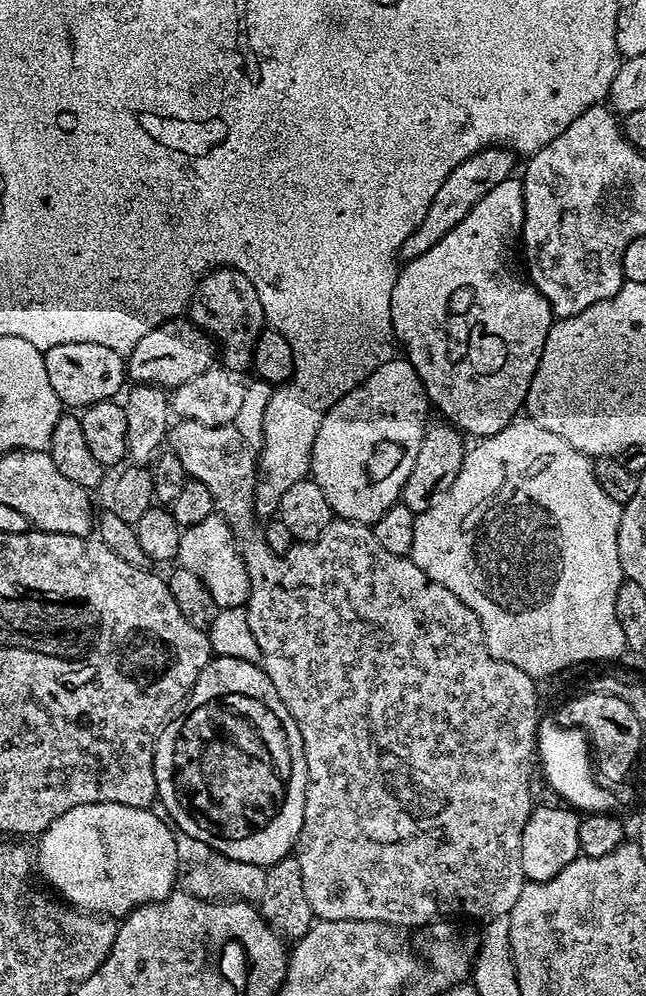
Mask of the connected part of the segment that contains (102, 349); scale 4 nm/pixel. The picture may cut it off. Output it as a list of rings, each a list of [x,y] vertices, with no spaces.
[[[62,342],[62,346],[43,349],[46,375],[50,377],[50,387],[58,394],[61,405],[72,410],[83,410],[91,404],[119,397],[120,387],[126,384],[126,360],[121,353],[110,350],[110,346],[98,346],[98,342]]]

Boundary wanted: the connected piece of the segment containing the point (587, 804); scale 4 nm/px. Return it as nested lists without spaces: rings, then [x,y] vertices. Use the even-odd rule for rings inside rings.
[[[550,716],[543,717],[537,728],[538,760],[542,762],[541,771],[548,785],[561,799],[580,812],[611,812],[616,810],[617,798],[611,789],[601,786],[596,779],[591,759],[591,748],[584,732],[578,728],[562,727]]]

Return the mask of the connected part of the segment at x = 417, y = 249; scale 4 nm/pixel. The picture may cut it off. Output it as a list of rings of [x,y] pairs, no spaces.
[[[489,146],[481,152],[475,152],[470,158],[466,158],[466,162],[456,167],[448,175],[446,182],[442,182],[442,190],[434,194],[434,202],[428,207],[426,218],[422,218],[418,230],[414,230],[410,238],[402,242],[398,253],[399,259],[407,262],[418,258],[426,254],[430,246],[446,238],[446,234],[450,234],[450,230],[454,230],[454,226],[458,226],[458,222],[462,222],[462,218],[466,218],[466,214],[470,214],[470,210],[474,210],[474,206],[482,202],[482,198],[486,198],[486,194],[490,194],[494,186],[498,186],[498,182],[506,182],[510,179],[515,173],[512,172],[516,168],[515,159],[517,160],[517,157],[503,146]]]

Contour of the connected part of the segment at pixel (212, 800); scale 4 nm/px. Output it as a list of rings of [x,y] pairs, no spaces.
[[[216,656],[208,661],[206,667],[198,674],[198,682],[192,688],[192,693],[182,711],[175,718],[169,720],[156,740],[156,753],[154,754],[154,774],[156,775],[156,795],[159,803],[164,803],[168,812],[176,812],[181,808],[192,819],[192,824],[184,824],[182,831],[206,842],[216,852],[228,856],[231,860],[257,864],[259,868],[267,869],[269,864],[286,858],[295,849],[296,839],[304,825],[304,811],[306,810],[306,790],[308,789],[308,771],[304,757],[304,743],[302,734],[282,698],[278,698],[278,690],[270,682],[263,667],[259,663],[251,664],[234,657]]]

